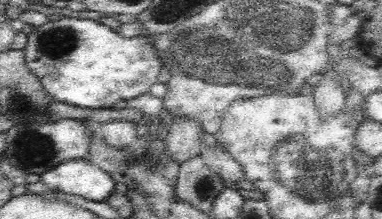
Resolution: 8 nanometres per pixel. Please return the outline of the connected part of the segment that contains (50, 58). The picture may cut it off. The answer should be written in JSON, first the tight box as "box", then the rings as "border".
{"box":[23,18,163,112],"border":[[[51,18],[27,35],[27,44],[23,50],[26,65],[31,73],[38,77],[52,99],[70,106],[83,107],[84,110],[108,112],[117,101],[130,101],[142,94],[148,94],[151,87],[158,82],[163,66],[163,57],[148,35],[125,38],[117,31],[92,19]]]}

